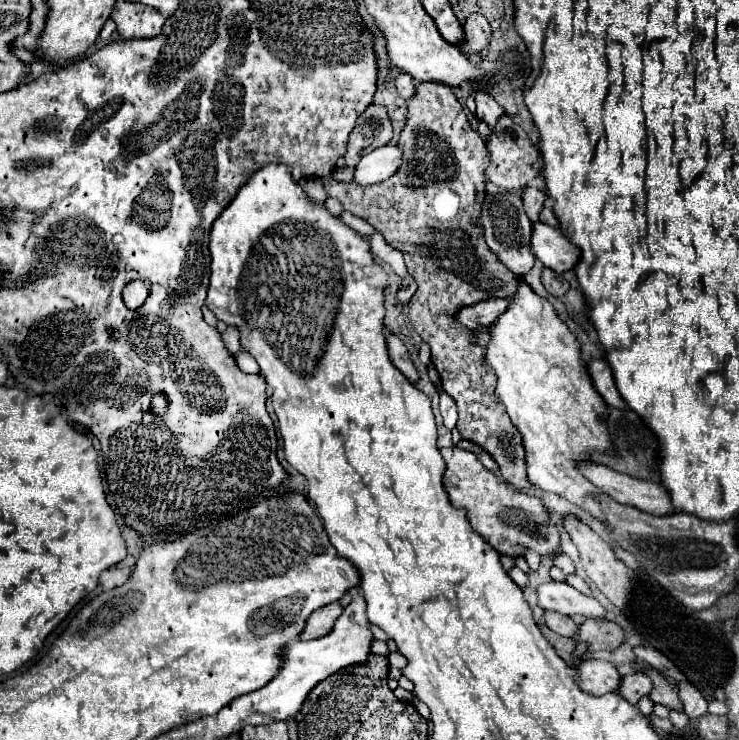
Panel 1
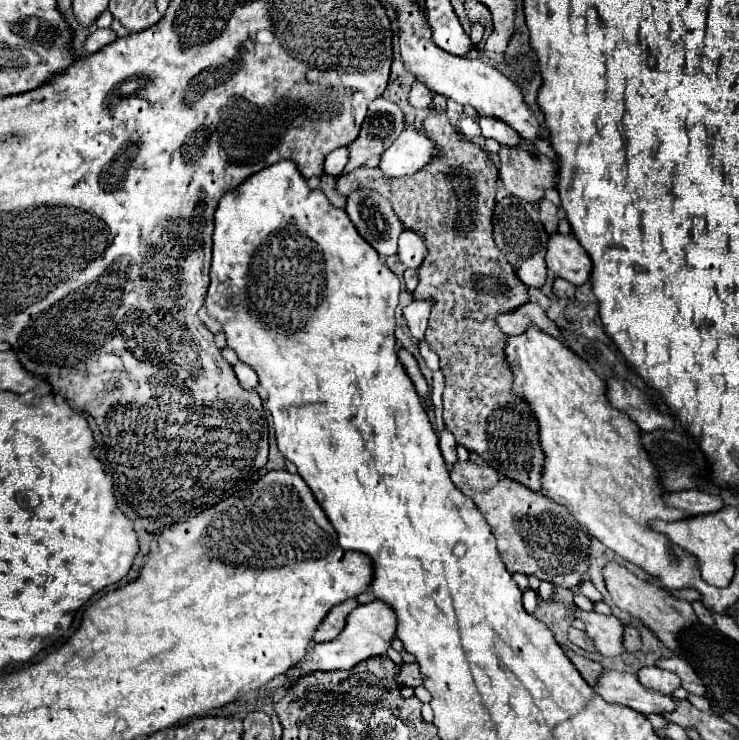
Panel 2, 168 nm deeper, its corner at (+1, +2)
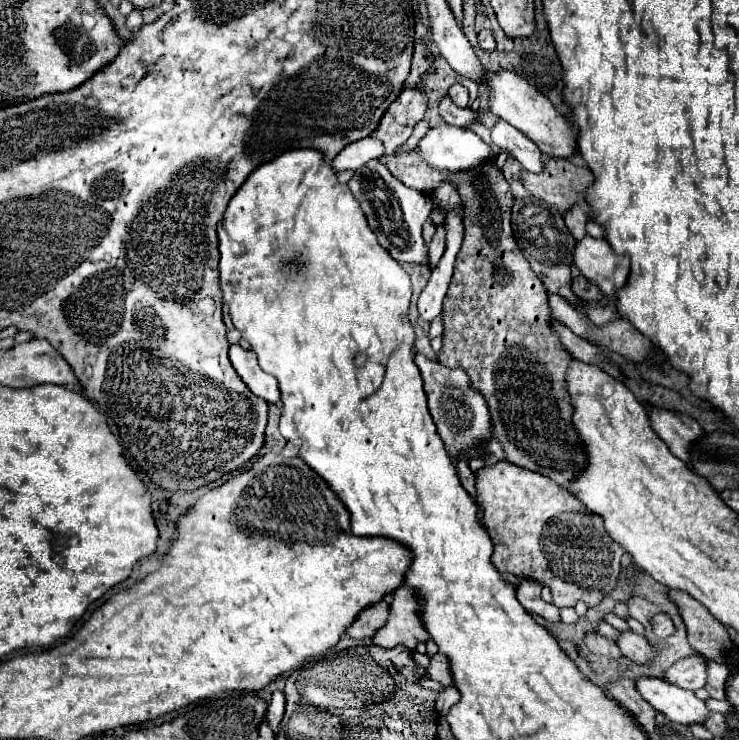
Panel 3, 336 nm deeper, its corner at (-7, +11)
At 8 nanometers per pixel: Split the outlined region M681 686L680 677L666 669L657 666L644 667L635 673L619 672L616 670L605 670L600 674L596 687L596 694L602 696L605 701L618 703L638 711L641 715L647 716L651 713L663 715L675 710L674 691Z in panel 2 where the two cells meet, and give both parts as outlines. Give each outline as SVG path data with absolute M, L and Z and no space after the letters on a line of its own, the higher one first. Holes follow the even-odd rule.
M657 666L639 669L635 675L642 685L665 695L672 696L674 691L681 686L681 679L676 676L676 673Z
M605 670L594 689L605 701L625 705L644 716L671 713L676 706L673 696L642 685L635 673Z

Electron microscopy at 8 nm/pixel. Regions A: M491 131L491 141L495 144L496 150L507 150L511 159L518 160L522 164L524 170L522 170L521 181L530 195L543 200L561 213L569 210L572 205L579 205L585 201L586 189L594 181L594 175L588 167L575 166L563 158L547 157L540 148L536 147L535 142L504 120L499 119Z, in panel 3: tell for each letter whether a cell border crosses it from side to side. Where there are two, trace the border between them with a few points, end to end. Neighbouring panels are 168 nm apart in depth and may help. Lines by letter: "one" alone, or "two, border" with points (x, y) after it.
A: two, border (546, 156), (539, 171), (535, 172), (524, 169)

